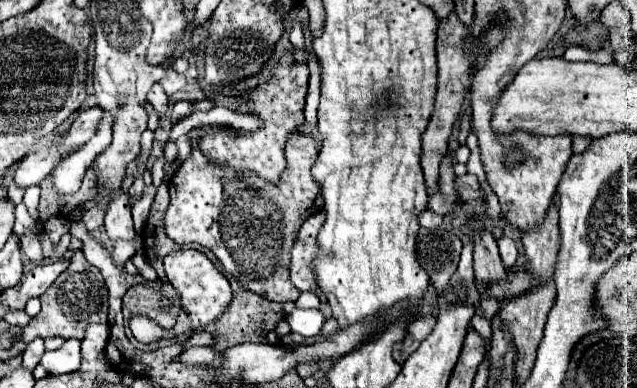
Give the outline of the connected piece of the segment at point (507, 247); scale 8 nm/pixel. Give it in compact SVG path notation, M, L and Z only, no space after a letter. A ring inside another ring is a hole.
M502 236L502 238L498 240L498 248L500 248L500 256L502 256L504 266L506 266L506 268L512 268L514 262L516 262L516 256L518 256L516 244L514 244L510 238Z

